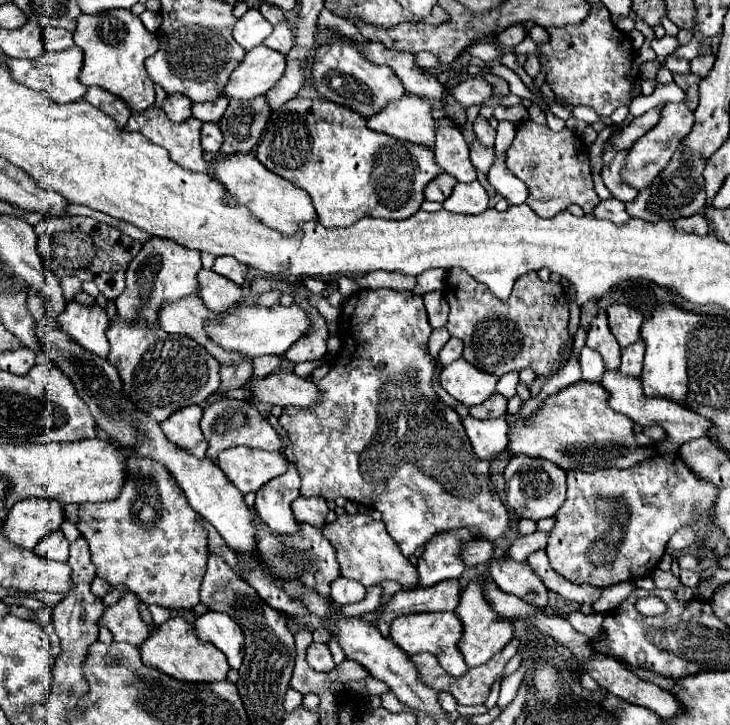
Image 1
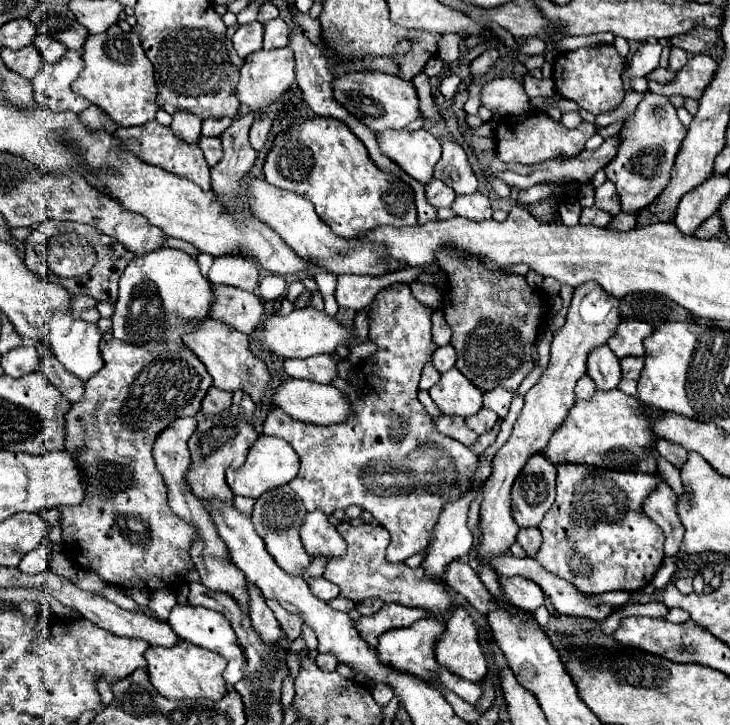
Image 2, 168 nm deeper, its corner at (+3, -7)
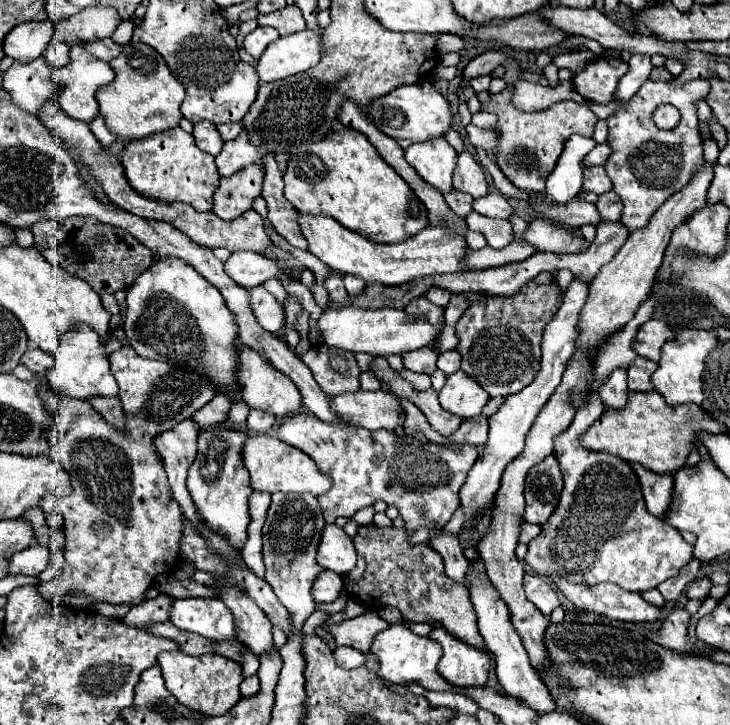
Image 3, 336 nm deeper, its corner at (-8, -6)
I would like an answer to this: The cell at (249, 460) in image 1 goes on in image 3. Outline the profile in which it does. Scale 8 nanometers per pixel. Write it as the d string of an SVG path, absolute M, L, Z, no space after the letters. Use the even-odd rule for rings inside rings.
M259 433L251 435L245 445L243 445L243 463L245 469L251 475L251 487L255 491L267 491L267 493L311 493L311 495L321 495L327 493L331 487L331 477L323 475L311 457L303 453L297 447L291 447L289 443L283 443L277 437Z

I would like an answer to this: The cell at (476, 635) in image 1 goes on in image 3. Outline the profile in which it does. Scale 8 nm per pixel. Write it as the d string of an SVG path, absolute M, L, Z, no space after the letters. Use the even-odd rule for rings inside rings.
M441 627L433 629L429 639L443 647L443 657L437 665L437 671L447 683L455 687L483 687L487 683L491 659L485 651L459 641L447 631L441 631Z

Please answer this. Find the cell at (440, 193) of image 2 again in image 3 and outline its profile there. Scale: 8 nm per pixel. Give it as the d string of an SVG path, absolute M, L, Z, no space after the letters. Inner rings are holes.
M449 191L445 193L445 201L451 207L451 211L455 211L455 215L459 215L461 219L465 219L471 211L473 211L473 197L467 193L459 193L459 191Z

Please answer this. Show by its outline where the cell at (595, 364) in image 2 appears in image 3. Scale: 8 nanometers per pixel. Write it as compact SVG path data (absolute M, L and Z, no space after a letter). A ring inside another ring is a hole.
M613 371L599 389L599 397L607 409L623 409L627 403L627 371Z

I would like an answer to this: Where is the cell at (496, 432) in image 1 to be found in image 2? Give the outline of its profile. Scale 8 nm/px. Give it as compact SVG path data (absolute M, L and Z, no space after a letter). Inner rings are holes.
M440 416L440 418L434 418L434 424L440 432L444 432L446 436L456 438L458 442L466 444L468 448L474 448L474 444L480 438L480 436L476 436L476 432L472 432L466 426L466 420L460 418L460 416Z

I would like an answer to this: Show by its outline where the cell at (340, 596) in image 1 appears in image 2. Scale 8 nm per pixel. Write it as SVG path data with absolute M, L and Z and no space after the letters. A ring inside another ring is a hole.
M312 578L312 580L308 580L308 586L310 586L312 594L324 602L330 602L340 596L340 588L336 588L336 584L328 582L326 578Z

